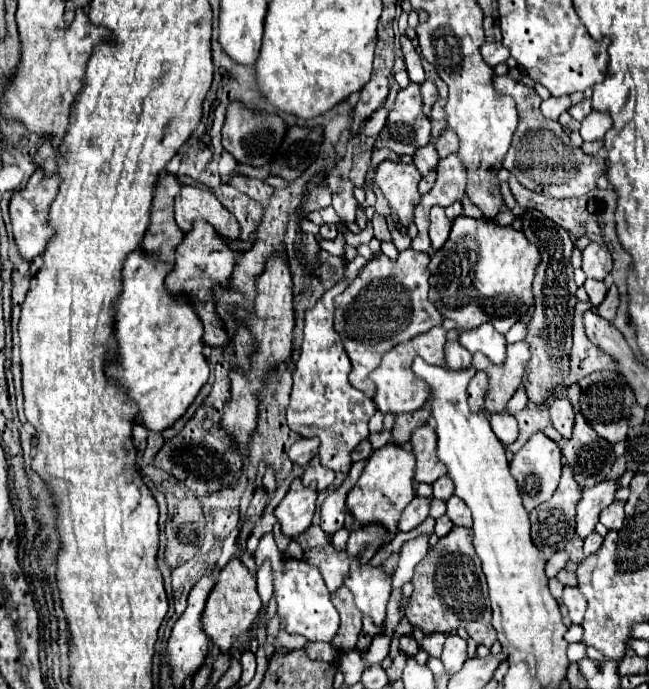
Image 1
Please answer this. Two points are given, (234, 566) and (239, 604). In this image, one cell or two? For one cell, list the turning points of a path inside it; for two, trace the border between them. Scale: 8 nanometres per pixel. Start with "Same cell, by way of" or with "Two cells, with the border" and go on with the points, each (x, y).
Same cell, by way of (243, 594)

